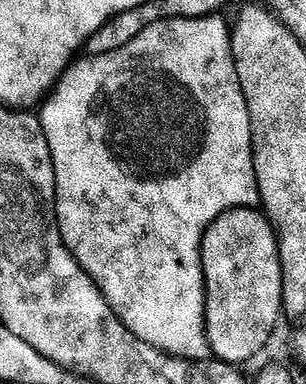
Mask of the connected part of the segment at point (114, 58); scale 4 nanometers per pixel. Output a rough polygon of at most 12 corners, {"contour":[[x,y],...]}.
{"contour":[[208,17],[73,60],[39,110],[56,221],[183,357],[192,229],[259,204]]}

